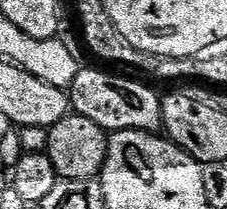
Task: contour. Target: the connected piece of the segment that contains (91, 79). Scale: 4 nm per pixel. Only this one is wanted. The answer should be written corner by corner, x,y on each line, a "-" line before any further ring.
78,69
77,75
67,87
72,113
83,116
106,132
118,130
144,130
157,132
161,125
162,95
156,94
149,86
136,82
133,78
120,78
105,70

